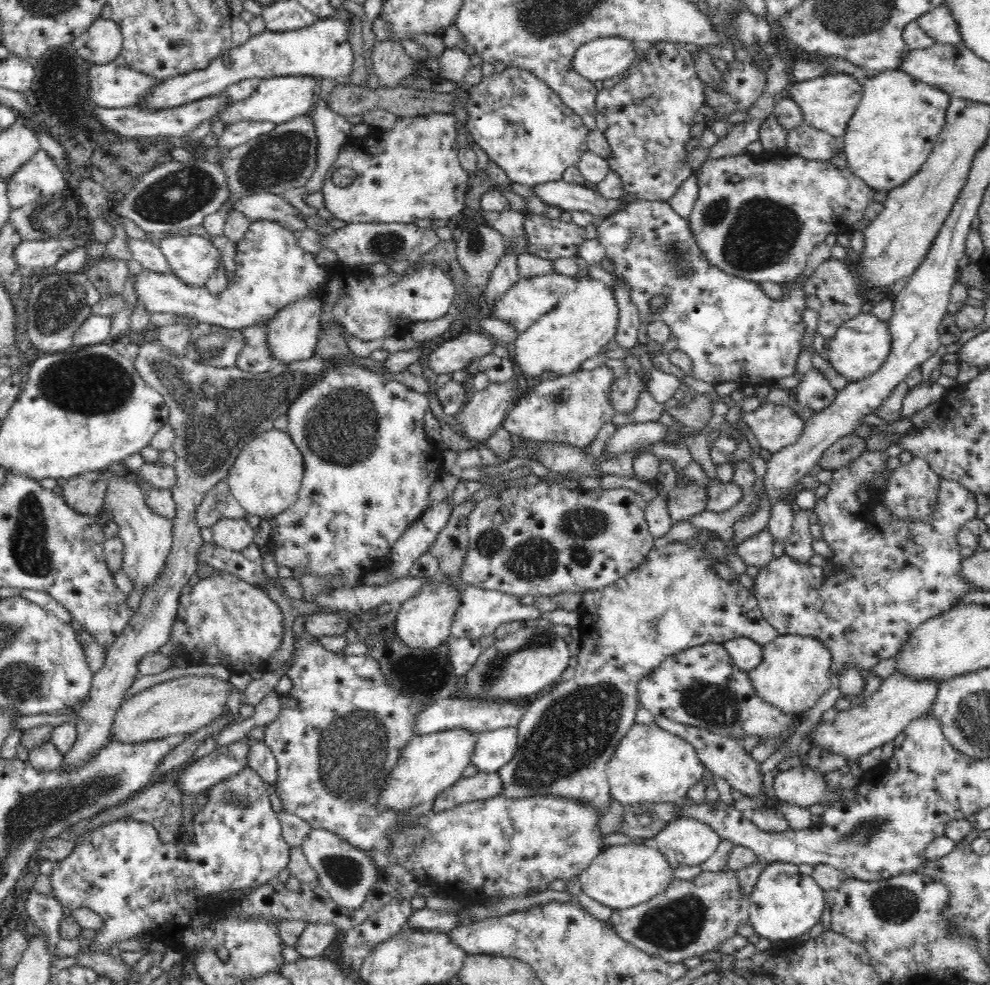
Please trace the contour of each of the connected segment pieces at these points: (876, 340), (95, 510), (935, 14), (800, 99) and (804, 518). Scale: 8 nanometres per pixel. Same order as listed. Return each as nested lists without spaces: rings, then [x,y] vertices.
[[[873,312],[860,313],[838,327],[836,334],[826,343],[826,355],[831,368],[848,383],[857,383],[874,374],[889,357],[891,336],[889,322],[884,322]]]
[[[104,469],[88,471],[69,478],[63,485],[66,504],[78,514],[96,516],[104,510],[107,478]]]
[[[944,4],[922,14],[917,23],[936,43],[960,44],[962,42],[960,25],[954,19],[952,9]]]
[[[828,73],[804,82],[793,82],[787,88],[787,95],[794,103],[798,103],[803,113],[803,122],[824,130],[836,138],[844,138],[848,121],[852,120],[858,103],[862,100],[863,88],[861,79],[850,74]]]
[[[800,509],[798,514],[794,515],[791,533],[785,542],[785,554],[801,563],[810,562],[810,558],[815,554],[812,549],[813,537],[808,529],[810,526],[808,518],[811,513],[812,511],[808,509]]]

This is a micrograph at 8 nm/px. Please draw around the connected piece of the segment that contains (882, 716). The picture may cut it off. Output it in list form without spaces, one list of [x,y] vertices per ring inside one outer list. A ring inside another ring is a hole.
[[[894,672],[882,681],[880,688],[862,704],[839,712],[834,722],[820,721],[807,738],[813,746],[825,748],[847,759],[858,759],[886,742],[892,742],[916,718],[931,712],[940,682],[918,680],[901,672]]]

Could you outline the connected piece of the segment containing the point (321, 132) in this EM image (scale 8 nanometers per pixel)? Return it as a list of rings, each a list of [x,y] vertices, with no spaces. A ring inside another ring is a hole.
[[[329,78],[320,80],[320,98],[312,114],[312,121],[318,137],[317,168],[311,180],[304,186],[306,193],[322,190],[328,170],[334,166],[336,157],[340,154],[342,144],[345,144],[351,135],[352,124],[347,118],[337,114],[328,107],[328,95],[337,87]]]

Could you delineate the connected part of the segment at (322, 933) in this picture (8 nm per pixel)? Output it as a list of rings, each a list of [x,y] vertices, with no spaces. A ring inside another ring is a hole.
[[[308,923],[294,948],[304,958],[320,957],[340,933],[332,923]]]

